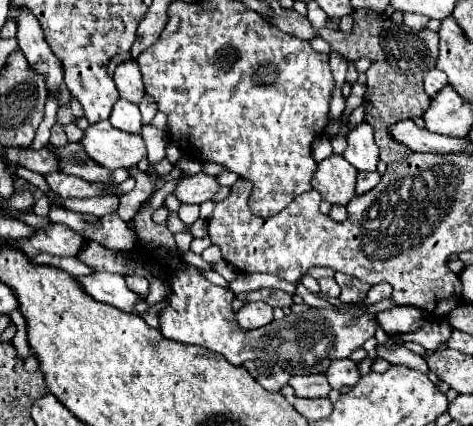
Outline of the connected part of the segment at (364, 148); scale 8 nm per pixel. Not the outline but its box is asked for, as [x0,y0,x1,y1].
[344,124,378,172]

